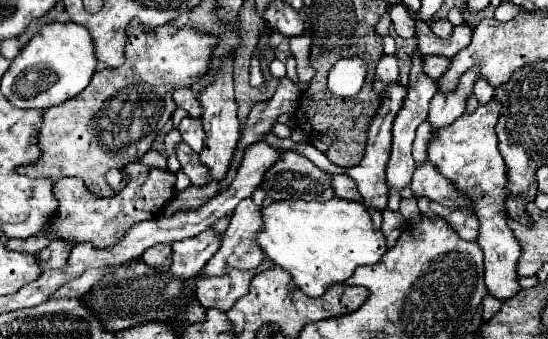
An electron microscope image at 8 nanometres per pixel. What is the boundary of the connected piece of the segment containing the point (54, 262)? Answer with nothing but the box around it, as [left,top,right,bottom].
[37,238,75,270]

